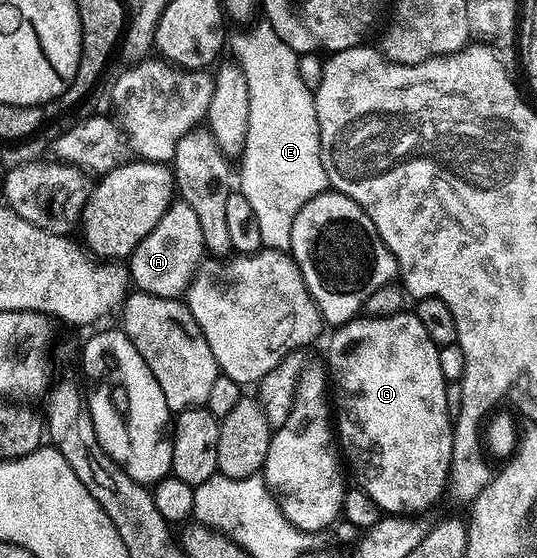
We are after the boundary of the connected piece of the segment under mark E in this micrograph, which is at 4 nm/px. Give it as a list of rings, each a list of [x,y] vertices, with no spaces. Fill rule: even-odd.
[[[264,20],[258,22],[258,26],[250,25],[248,27],[250,30],[247,31],[246,34],[239,35],[233,42],[233,50],[237,53],[237,55],[235,55],[235,61],[237,65],[240,66],[243,76],[247,78],[247,96],[251,104],[251,116],[247,116],[247,140],[245,141],[245,151],[239,156],[239,163],[241,162],[241,186],[239,186],[239,193],[243,196],[247,196],[247,201],[251,204],[252,211],[255,212],[255,220],[259,222],[262,247],[271,250],[288,251],[289,241],[291,240],[291,224],[299,208],[307,200],[313,198],[314,195],[324,194],[326,190],[330,189],[330,185],[327,180],[327,172],[323,172],[323,166],[321,164],[321,153],[319,152],[319,120],[315,112],[315,100],[313,99],[314,91],[309,89],[306,84],[303,84],[302,77],[299,74],[299,55],[297,51],[292,50],[292,48],[277,35],[275,28],[271,28],[269,22]]]

